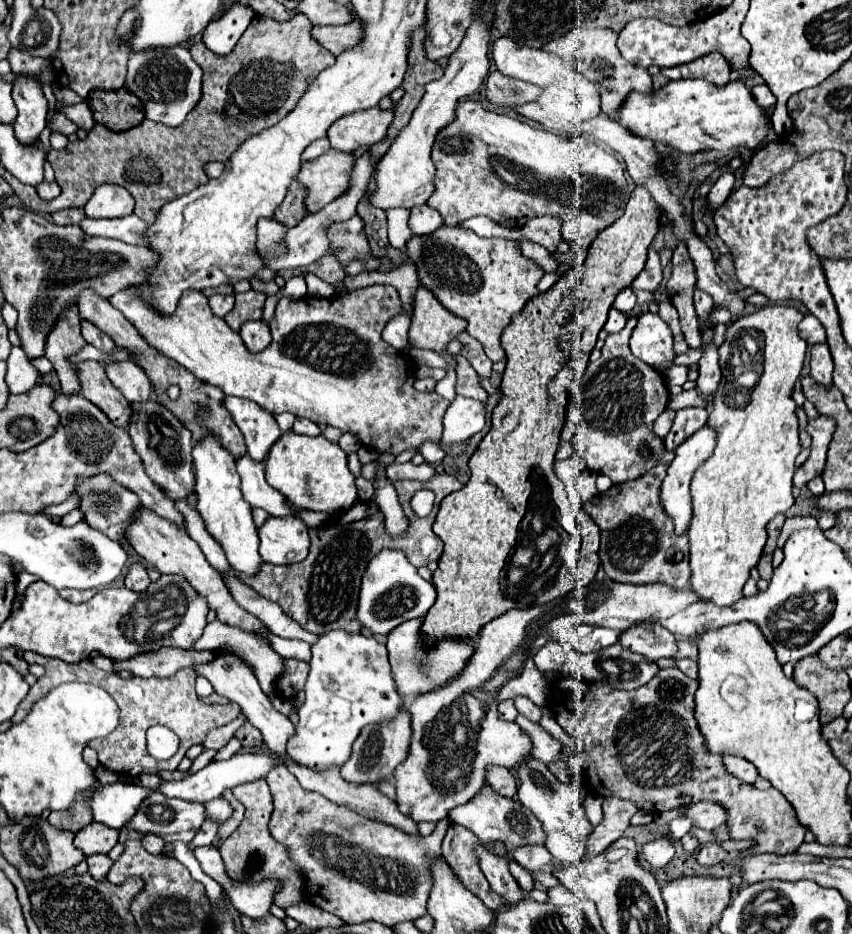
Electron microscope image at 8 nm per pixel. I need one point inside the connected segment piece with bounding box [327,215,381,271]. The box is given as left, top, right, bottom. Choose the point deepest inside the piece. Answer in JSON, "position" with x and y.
{"position":[347,241]}

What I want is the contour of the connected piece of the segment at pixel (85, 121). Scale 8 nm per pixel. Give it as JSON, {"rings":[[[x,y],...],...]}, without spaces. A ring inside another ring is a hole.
{"rings":[[[79,103],[79,105],[69,105],[69,107],[57,107],[61,113],[65,113],[79,129],[93,129],[95,121],[91,117],[91,109],[87,107],[87,103]]]}

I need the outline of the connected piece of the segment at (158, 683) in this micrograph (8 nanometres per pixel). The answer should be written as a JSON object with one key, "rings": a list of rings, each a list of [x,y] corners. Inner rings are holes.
{"rings":[[[31,651],[23,653],[23,659],[27,663],[43,665],[45,667],[45,675],[41,679],[37,679],[37,683],[31,687],[29,695],[19,705],[19,709],[17,709],[17,713],[13,715],[11,721],[13,723],[21,723],[25,719],[25,715],[29,713],[29,707],[33,707],[33,703],[37,699],[45,697],[53,687],[57,687],[57,685],[61,685],[65,681],[89,681],[93,685],[105,687],[105,691],[109,695],[113,695],[113,699],[119,705],[119,725],[107,737],[89,741],[87,747],[97,751],[99,763],[105,769],[111,769],[111,771],[115,771],[119,775],[127,775],[127,777],[139,777],[143,773],[157,773],[161,769],[175,771],[179,761],[185,757],[185,751],[191,745],[203,743],[203,739],[205,739],[209,729],[227,725],[229,721],[237,719],[239,713],[241,713],[241,707],[237,707],[237,703],[205,705],[195,693],[195,677],[197,677],[197,673],[193,669],[181,669],[175,675],[171,675],[169,679],[141,679],[141,677],[123,679],[117,673],[105,673],[105,671],[97,669],[89,659],[85,659],[81,663],[75,663],[75,665],[67,665],[67,663],[63,663],[59,659],[45,659],[45,657],[37,655],[37,653],[31,653]],[[153,725],[165,725],[179,737],[179,749],[167,761],[159,761],[159,759],[151,757],[149,751],[147,751],[145,733]]]}

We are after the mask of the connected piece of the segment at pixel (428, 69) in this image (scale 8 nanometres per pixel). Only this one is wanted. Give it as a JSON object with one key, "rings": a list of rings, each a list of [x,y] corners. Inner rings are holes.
{"rings":[[[421,27],[419,31],[415,31],[413,43],[411,43],[411,53],[409,53],[409,69],[405,73],[403,79],[403,89],[405,95],[401,101],[395,103],[395,119],[385,135],[383,141],[379,141],[377,145],[373,145],[369,149],[371,155],[371,163],[373,163],[373,171],[377,167],[377,161],[389,151],[393,139],[399,135],[399,131],[409,123],[411,113],[415,111],[415,107],[419,105],[421,97],[425,95],[425,85],[437,77],[441,77],[443,67],[439,67],[435,61],[425,59],[423,53],[423,45],[425,45],[425,27]]]}

